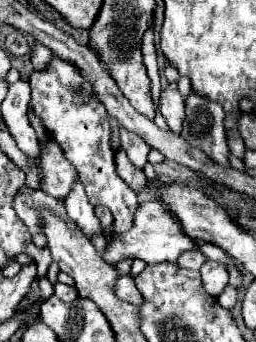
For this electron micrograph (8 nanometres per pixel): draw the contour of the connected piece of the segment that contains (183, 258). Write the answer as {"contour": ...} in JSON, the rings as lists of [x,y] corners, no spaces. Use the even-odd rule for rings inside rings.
{"contour":[[[186,251],[184,255],[180,255],[180,259],[176,261],[182,269],[200,269],[204,263],[208,261],[208,257],[200,251]]]}

